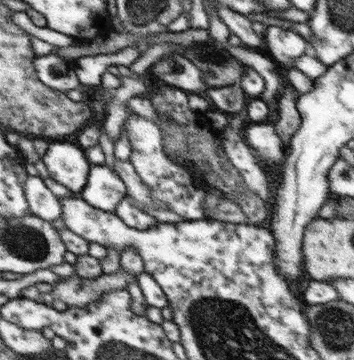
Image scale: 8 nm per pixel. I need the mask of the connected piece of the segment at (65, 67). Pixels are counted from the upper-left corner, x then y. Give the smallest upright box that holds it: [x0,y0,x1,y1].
[36,54,80,93]

